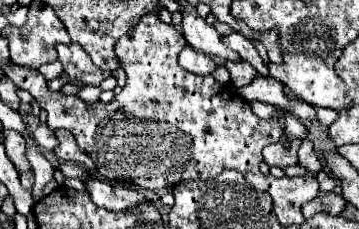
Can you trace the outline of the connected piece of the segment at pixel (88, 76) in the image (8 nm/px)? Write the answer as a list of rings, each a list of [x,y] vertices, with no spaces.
[[[59,45],[57,47],[59,61],[63,65],[63,75],[77,85],[95,85],[99,87],[111,73],[95,67],[89,59],[89,55],[77,45]]]

